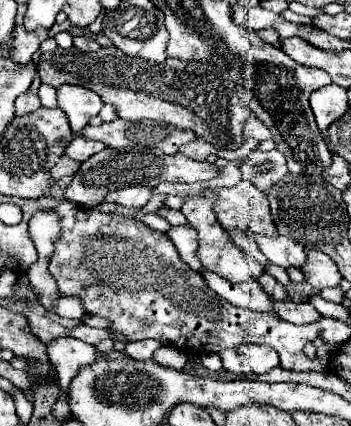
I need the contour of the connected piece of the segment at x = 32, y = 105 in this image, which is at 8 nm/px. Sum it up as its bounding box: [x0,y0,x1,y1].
[16,73,40,115]

